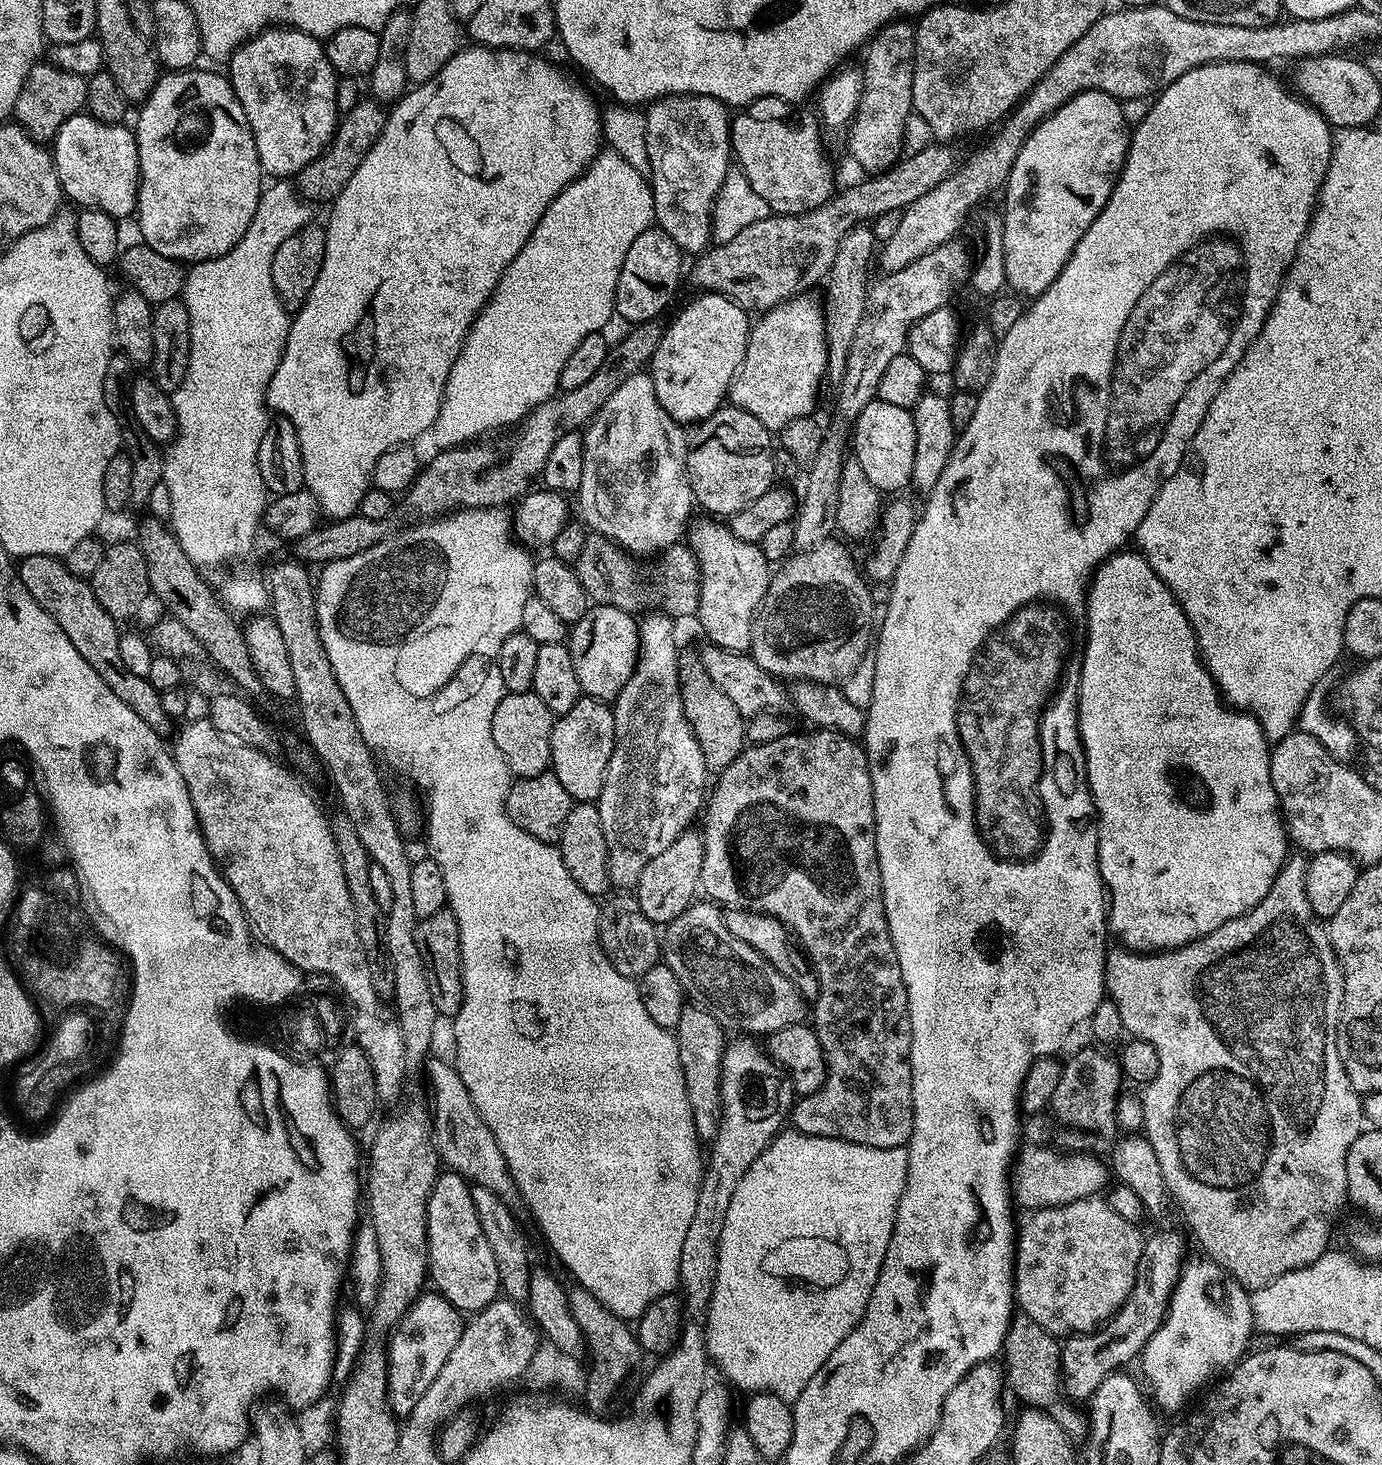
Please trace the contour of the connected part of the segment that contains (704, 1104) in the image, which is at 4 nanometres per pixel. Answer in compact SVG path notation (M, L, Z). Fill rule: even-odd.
M686 1006L674 1035L678 1046L678 1058L682 1062L682 1074L686 1082L686 1094L692 1107L692 1121L701 1141L715 1140L720 1125L722 1094L720 1093L720 1067L724 1057L726 1029L703 1006Z

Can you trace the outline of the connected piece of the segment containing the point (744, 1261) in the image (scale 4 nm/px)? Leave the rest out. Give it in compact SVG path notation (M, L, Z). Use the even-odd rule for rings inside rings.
M795 1130L781 1131L780 1135L768 1143L766 1150L758 1154L750 1170L742 1174L742 1182L738 1182L734 1198L730 1198L730 1210L726 1210L726 1226L722 1226L716 1281L706 1313L708 1324L703 1325L704 1341L711 1363L720 1367L721 1374L725 1376L723 1379L733 1389L748 1388L749 1393L769 1392L778 1398L794 1402L802 1394L802 1390L806 1390L806 1382L810 1382L810 1378L814 1378L814 1374L822 1370L826 1358L830 1358L830 1354L838 1350L842 1338L846 1338L860 1324L860 1320L866 1314L874 1282L878 1282L880 1267L886 1258L886 1246L890 1246L890 1234L894 1234L896 1207L904 1193L907 1173L907 1147L875 1148L838 1138L807 1136ZM826 1230L836 1230L836 1236L826 1236Z

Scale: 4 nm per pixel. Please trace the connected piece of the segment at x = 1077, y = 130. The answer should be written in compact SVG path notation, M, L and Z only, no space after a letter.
M1079 92L1073 100L1068 100L1058 111L1047 116L1024 139L1002 192L1004 265L1009 289L1021 292L1027 298L1043 294L1066 266L1082 234L1090 230L1094 218L1098 218L1106 206L1112 188L1120 178L1120 171L1124 169L1124 159L1128 156L1130 125L1122 118L1120 105L1121 101L1115 96L1107 96L1104 92Z

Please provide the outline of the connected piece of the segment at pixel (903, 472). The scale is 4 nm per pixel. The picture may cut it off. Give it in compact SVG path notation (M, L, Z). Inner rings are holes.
M877 398L856 415L854 427L850 448L856 451L854 458L858 466L862 466L866 478L870 478L882 494L896 494L899 488L907 489L914 470L914 418L911 411L902 406L890 406L890 402Z

